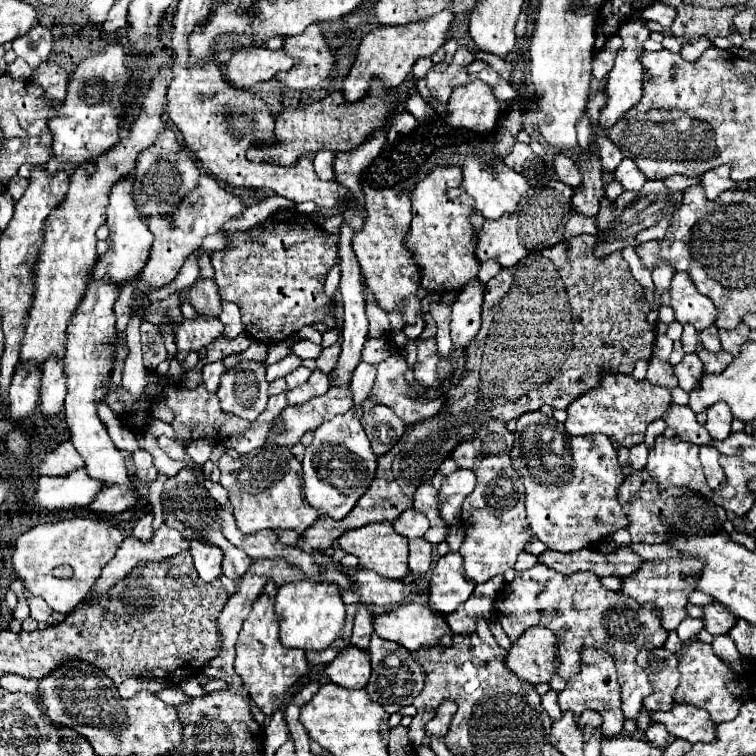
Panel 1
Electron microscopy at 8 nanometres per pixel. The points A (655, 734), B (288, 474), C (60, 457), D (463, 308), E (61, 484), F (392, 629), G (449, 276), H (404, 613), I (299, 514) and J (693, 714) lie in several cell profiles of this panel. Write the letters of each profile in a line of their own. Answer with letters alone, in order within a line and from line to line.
A
B I
C
D
E
F H
G
J

